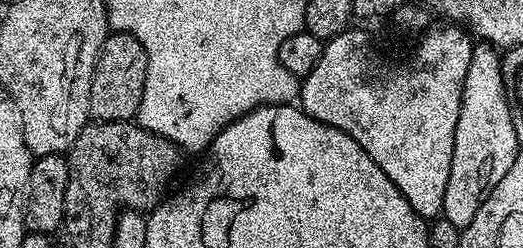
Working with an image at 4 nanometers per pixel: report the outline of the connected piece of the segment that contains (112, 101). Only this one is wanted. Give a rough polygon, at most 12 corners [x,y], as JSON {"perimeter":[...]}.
{"perimeter":[[126,31],[105,38],[89,114],[132,120],[143,101],[147,53]]}

